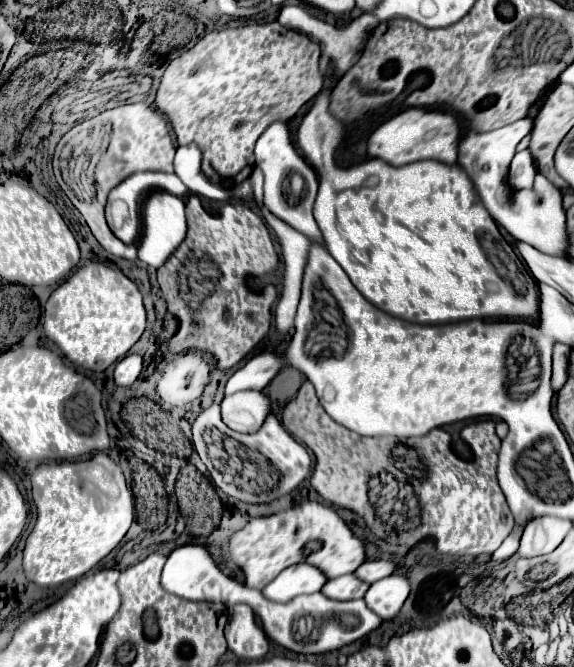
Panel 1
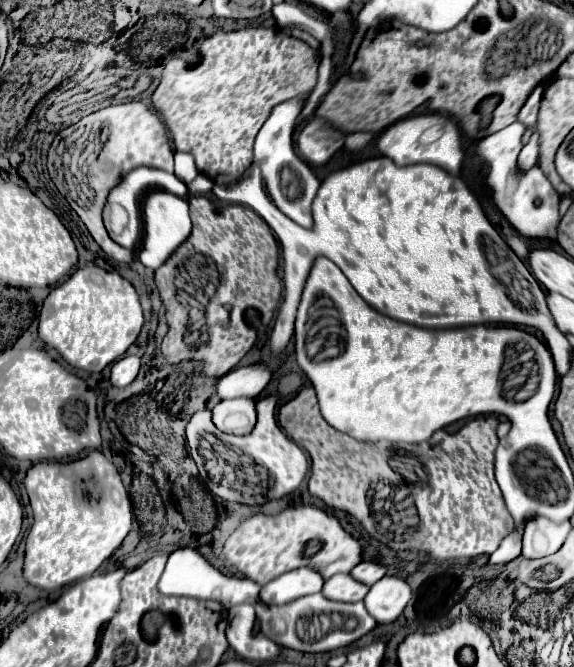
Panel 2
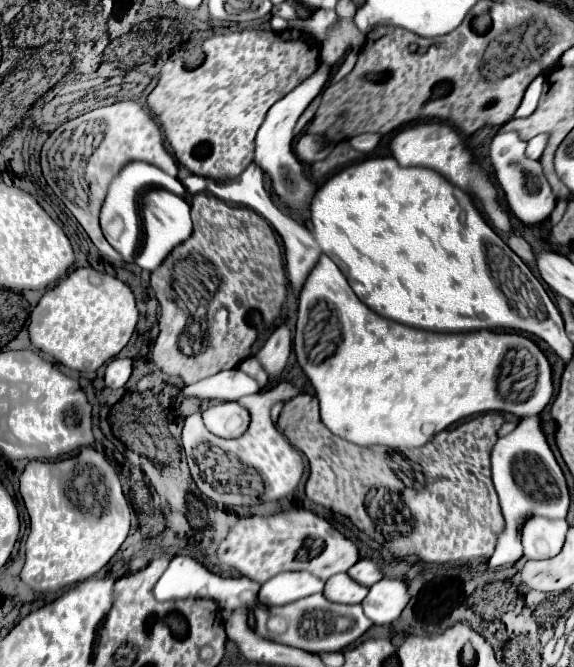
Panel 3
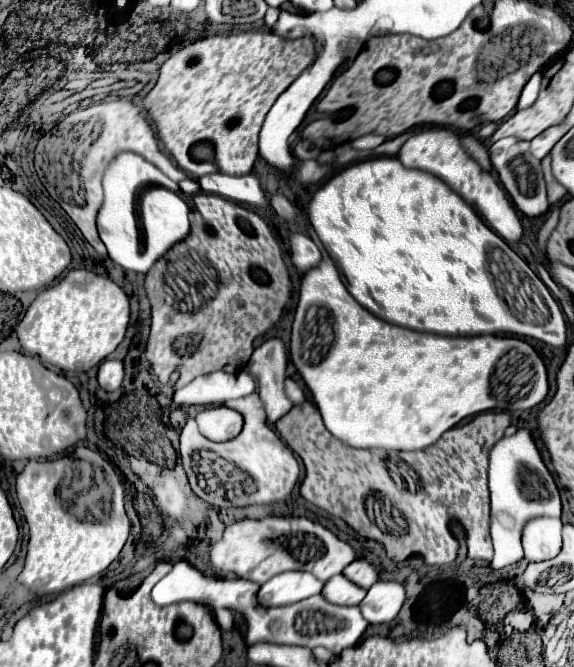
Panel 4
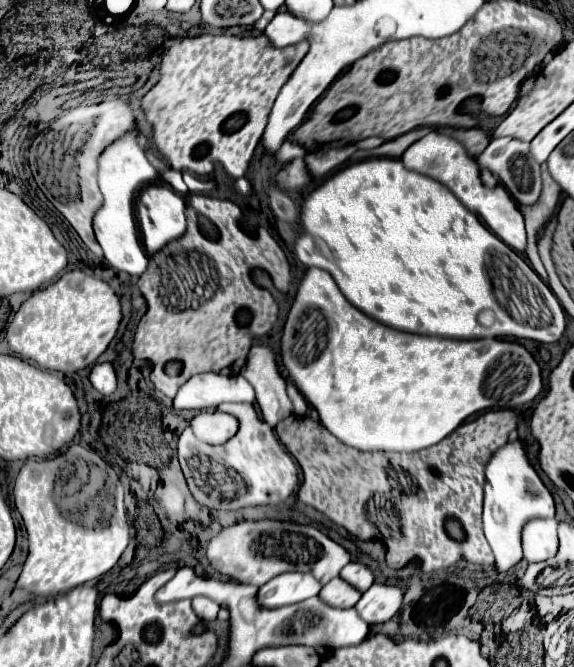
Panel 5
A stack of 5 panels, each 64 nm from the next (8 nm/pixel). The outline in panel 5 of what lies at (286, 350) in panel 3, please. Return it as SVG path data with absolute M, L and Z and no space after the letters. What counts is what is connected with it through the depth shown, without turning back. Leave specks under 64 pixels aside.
M252 346L242 374L256 390L256 402L262 418L274 428L282 418L290 416L292 402L286 394L286 380L280 374L278 352L270 346Z

